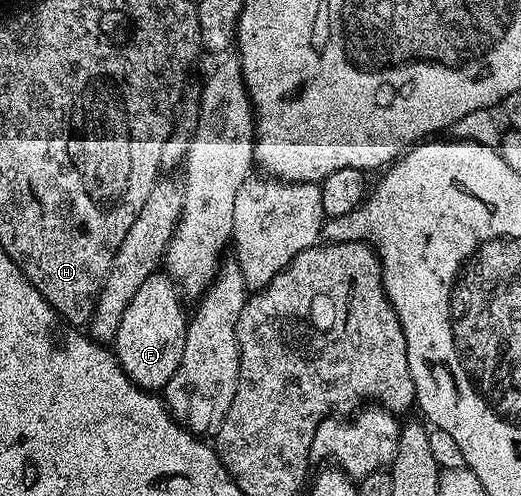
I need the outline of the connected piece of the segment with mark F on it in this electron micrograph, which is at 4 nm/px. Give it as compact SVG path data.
M167 273L151 274L146 284L138 288L134 300L126 304L126 312L122 312L122 324L118 324L114 353L120 361L120 367L130 381L149 392L163 391L182 360L189 319L186 310L184 314L179 297L177 283L170 280Z

